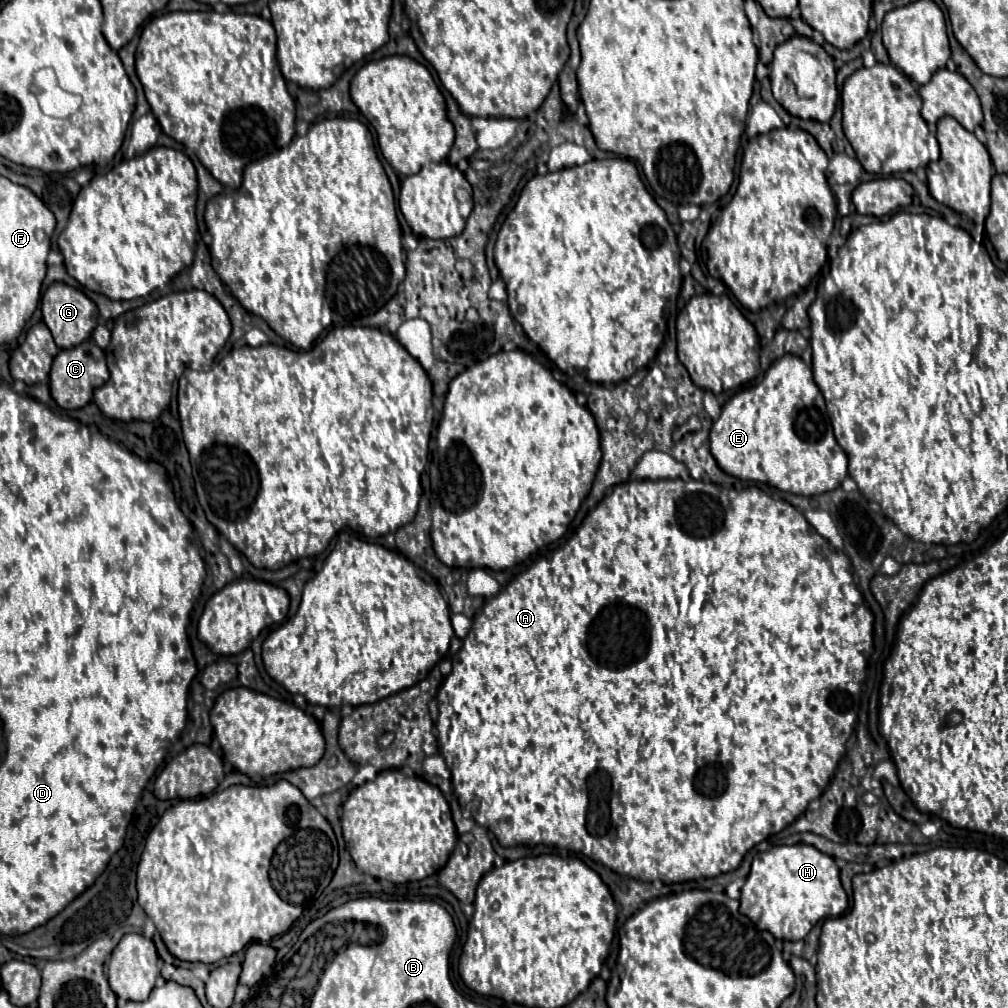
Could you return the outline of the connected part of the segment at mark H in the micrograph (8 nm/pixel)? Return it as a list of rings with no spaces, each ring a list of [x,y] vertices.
[[[780,845],[758,853],[740,895],[740,913],[750,917],[758,929],[770,931],[776,939],[800,941],[810,929],[832,915],[842,915],[848,907],[846,891],[838,879],[836,861],[812,845]]]

